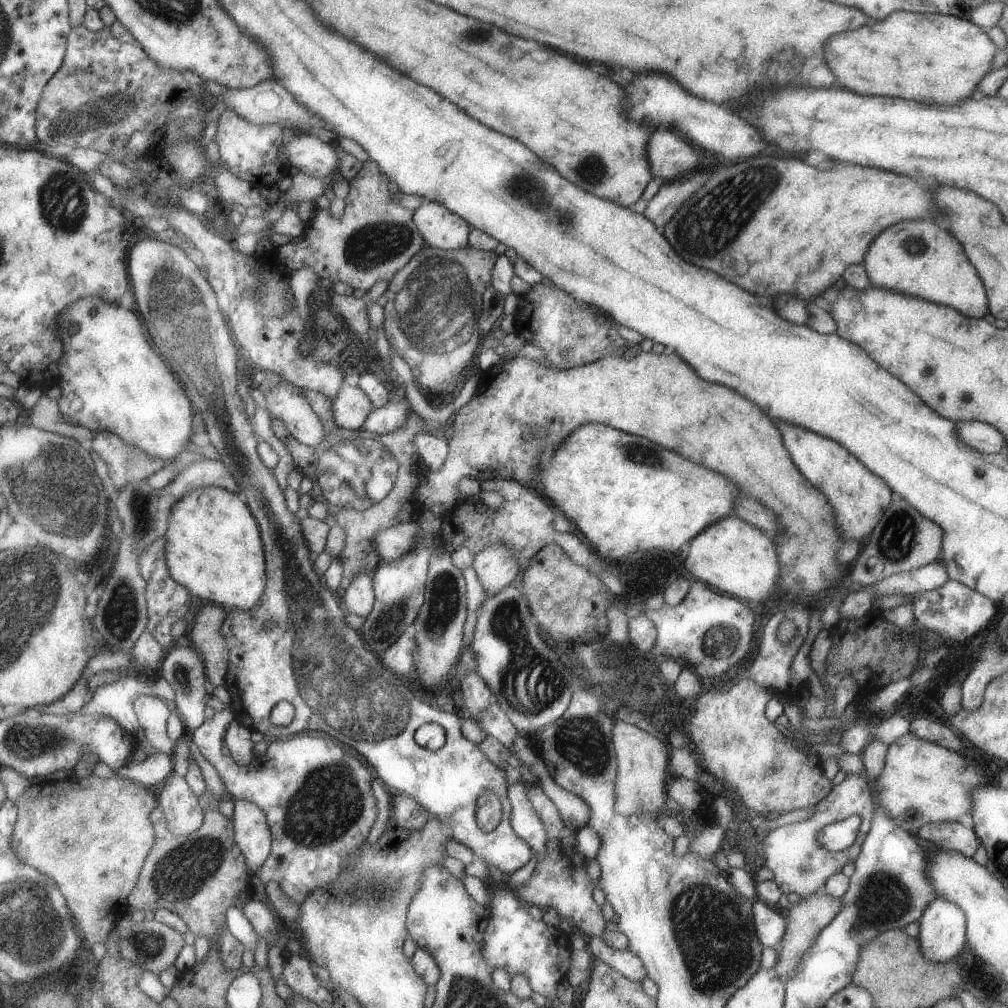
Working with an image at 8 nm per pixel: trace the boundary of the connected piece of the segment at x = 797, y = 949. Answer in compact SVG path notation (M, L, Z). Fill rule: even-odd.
M823 892L814 893L806 898L801 898L798 902L788 908L787 927L782 935L779 949L779 957L773 969L786 986L786 982L797 974L797 967L800 964L803 954L812 948L817 936L825 926L832 922L832 919L840 914L843 900L840 897L827 895Z

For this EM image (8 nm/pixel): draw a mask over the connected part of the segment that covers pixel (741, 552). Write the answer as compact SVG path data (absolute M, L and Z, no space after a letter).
M728 514L713 522L692 538L684 564L688 572L694 574L698 580L716 591L731 597L738 596L740 600L762 602L780 589L780 564L772 544L772 536L735 514Z

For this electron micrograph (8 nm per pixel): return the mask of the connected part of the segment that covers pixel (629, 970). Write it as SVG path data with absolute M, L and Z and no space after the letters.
M587 937L586 940L586 948L594 957L608 963L611 967L615 967L626 978L642 982L644 978L648 977L641 958L638 958L630 949L621 951L613 948L606 945L606 941L602 937Z

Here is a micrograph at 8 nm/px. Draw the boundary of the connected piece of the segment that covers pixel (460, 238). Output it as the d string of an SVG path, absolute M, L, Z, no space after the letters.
M427 200L415 213L428 244L444 250L460 250L471 244L473 226L444 203Z

